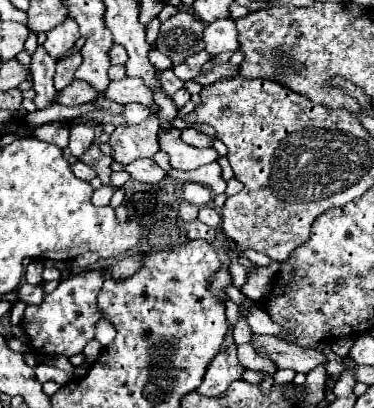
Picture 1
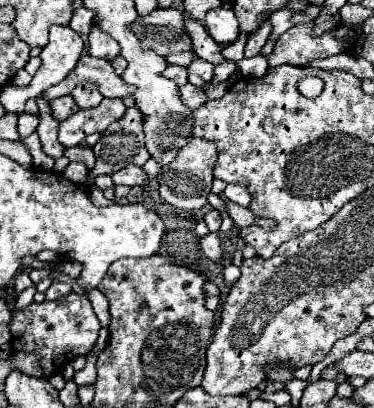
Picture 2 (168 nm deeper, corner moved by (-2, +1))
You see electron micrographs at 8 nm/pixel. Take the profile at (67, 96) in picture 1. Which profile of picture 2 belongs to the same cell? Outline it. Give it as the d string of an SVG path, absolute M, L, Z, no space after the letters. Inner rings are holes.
M64 95L64 97L50 101L50 109L52 109L52 117L56 117L56 121L64 121L78 111L78 107L70 95Z

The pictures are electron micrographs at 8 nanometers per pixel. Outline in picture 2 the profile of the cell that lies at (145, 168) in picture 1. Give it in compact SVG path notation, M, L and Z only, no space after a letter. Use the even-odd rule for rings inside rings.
M128 165L128 167L124 167L124 169L116 171L116 173L112 173L114 185L134 187L134 185L144 183L144 179L146 179L146 173L144 173L140 167L136 167L136 165Z

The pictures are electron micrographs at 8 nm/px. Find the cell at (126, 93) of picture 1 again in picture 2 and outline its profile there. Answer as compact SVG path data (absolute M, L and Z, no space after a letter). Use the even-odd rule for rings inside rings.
M84 55L78 65L72 69L72 73L60 81L58 85L52 85L50 89L44 91L44 99L46 101L52 101L56 97L64 97L64 95L70 95L72 89L78 85L78 83L96 83L100 93L104 97L126 97L130 95L134 89L132 85L126 85L112 69L110 61L104 61L104 59L96 59L92 55Z

